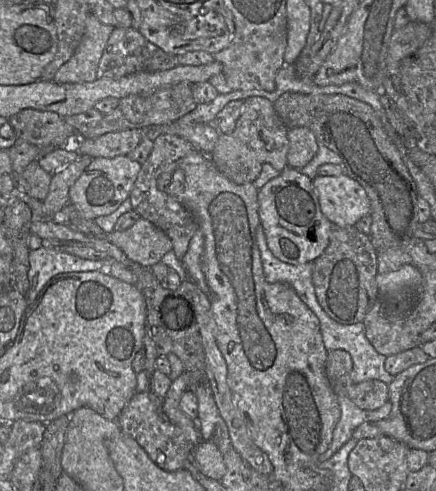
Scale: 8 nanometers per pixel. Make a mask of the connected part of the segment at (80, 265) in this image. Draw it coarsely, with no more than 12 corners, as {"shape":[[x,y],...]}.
{"shape":[[45,244],[30,250],[27,304],[56,275],[100,271],[103,262]]}

